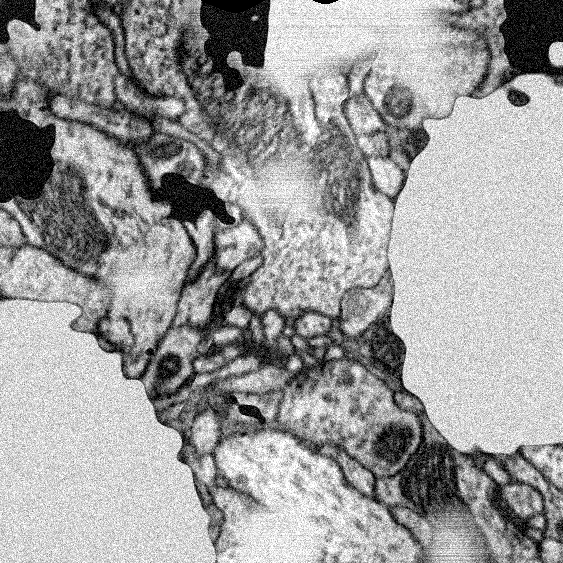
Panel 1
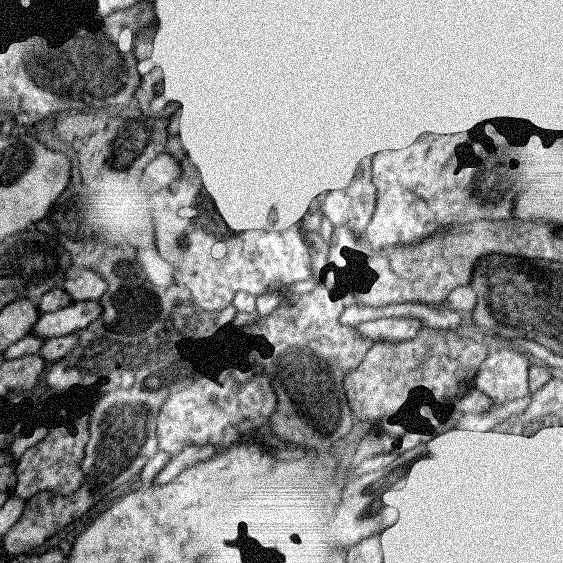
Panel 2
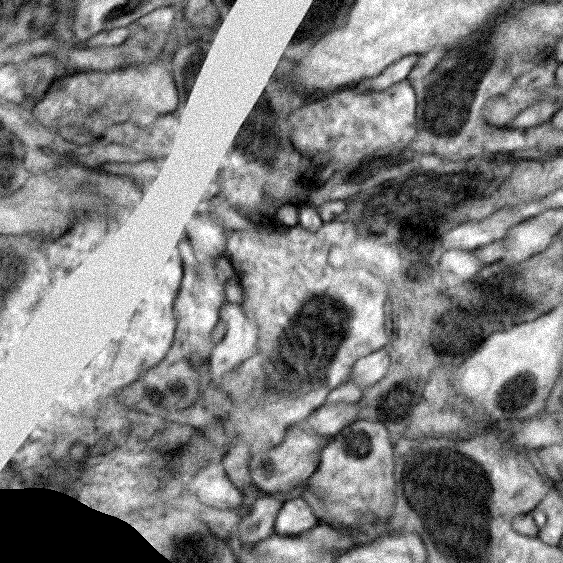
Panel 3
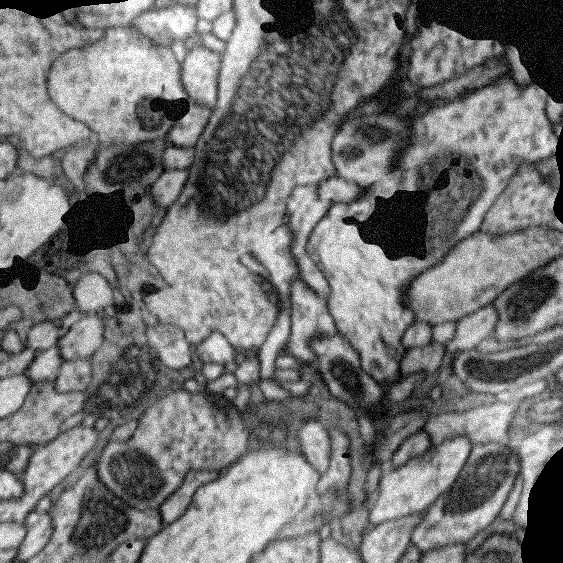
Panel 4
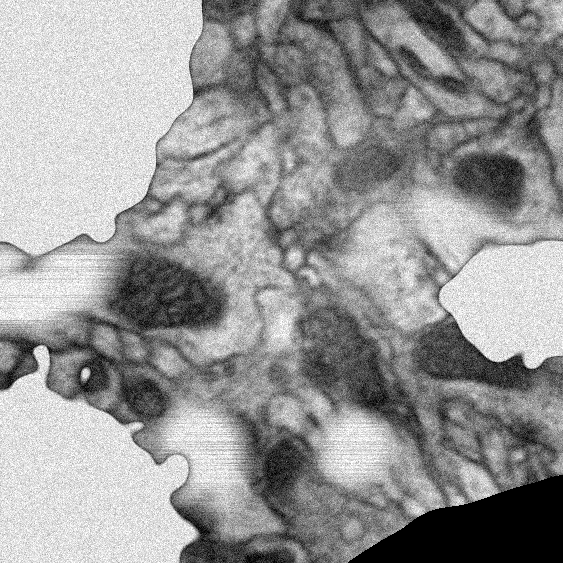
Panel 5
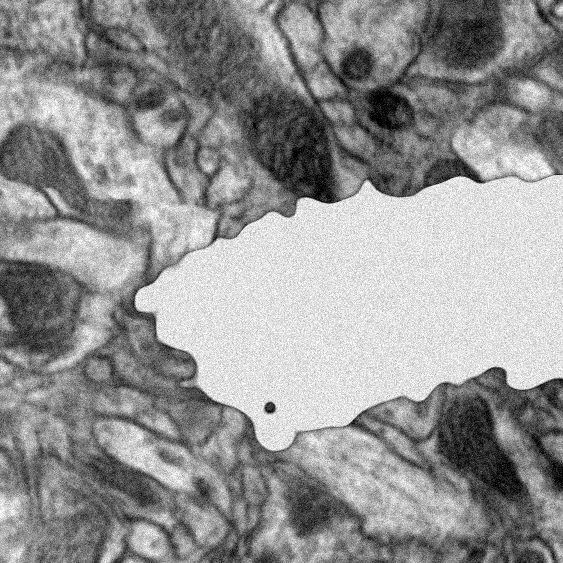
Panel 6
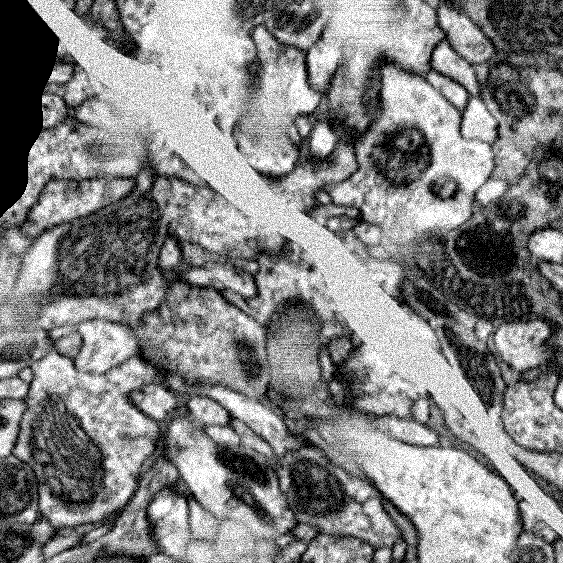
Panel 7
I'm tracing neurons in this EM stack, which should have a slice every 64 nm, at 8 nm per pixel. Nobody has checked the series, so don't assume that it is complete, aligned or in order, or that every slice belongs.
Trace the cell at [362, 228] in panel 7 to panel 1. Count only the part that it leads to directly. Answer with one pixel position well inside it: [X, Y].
[312, 323]

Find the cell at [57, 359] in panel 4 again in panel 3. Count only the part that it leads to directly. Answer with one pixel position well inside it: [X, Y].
[512, 213]

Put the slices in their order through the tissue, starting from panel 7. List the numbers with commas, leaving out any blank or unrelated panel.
7, 2, 3, 5, 6, 1, 4

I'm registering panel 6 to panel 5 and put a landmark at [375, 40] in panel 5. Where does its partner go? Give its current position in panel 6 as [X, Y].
[146, 427]

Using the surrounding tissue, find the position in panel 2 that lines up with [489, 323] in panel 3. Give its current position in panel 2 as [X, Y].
[50, 228]

